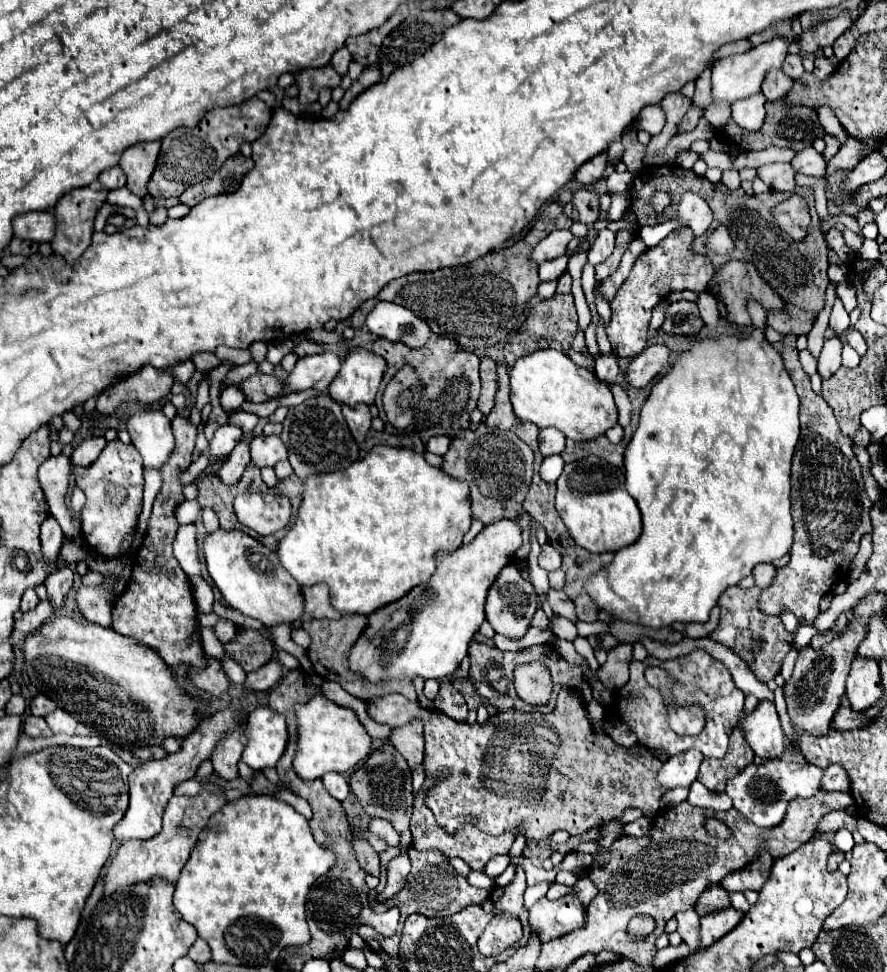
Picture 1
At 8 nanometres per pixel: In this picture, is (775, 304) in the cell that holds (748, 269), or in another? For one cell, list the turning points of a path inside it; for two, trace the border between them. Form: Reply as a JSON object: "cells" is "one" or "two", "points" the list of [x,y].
{"cells":"one","points":[[757,288]]}

